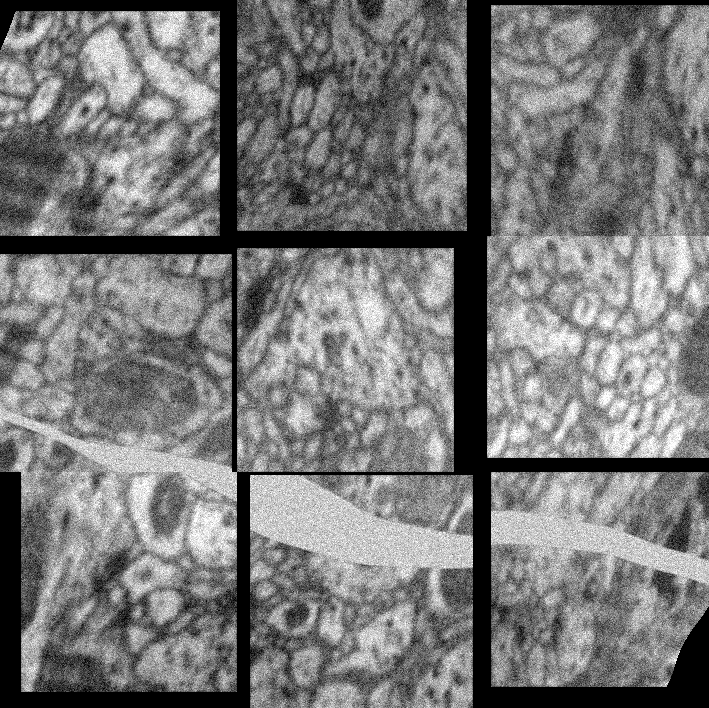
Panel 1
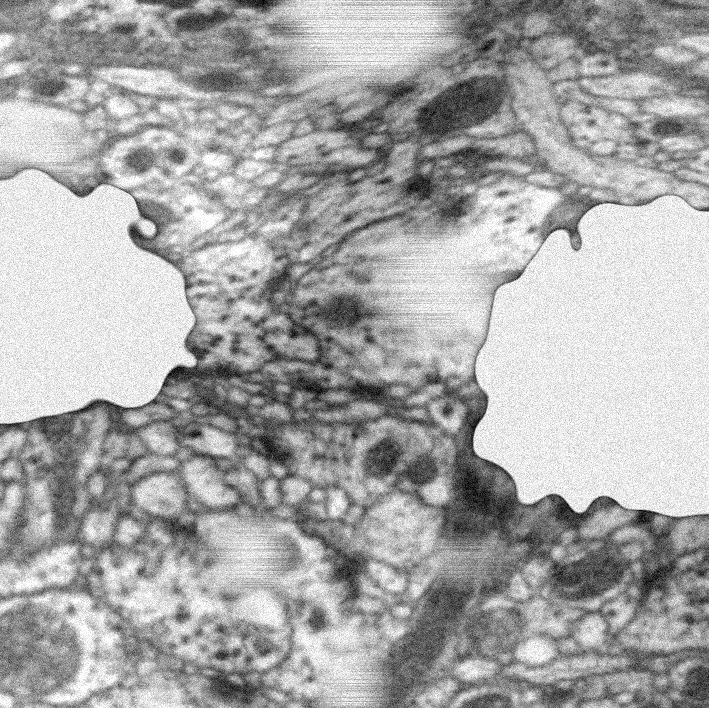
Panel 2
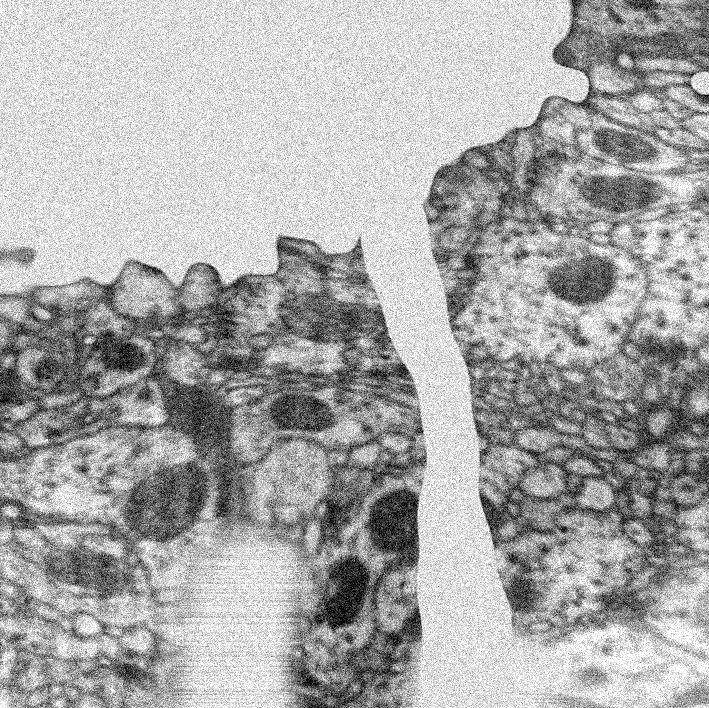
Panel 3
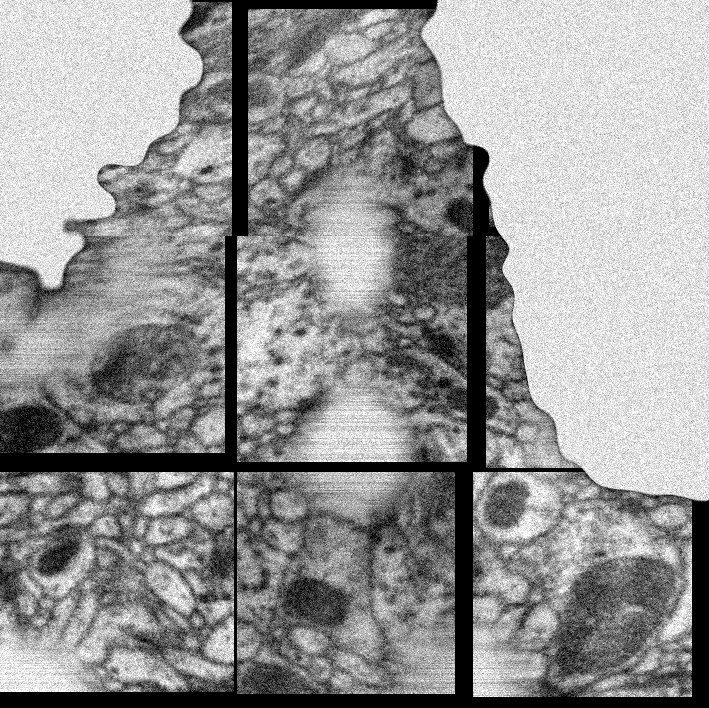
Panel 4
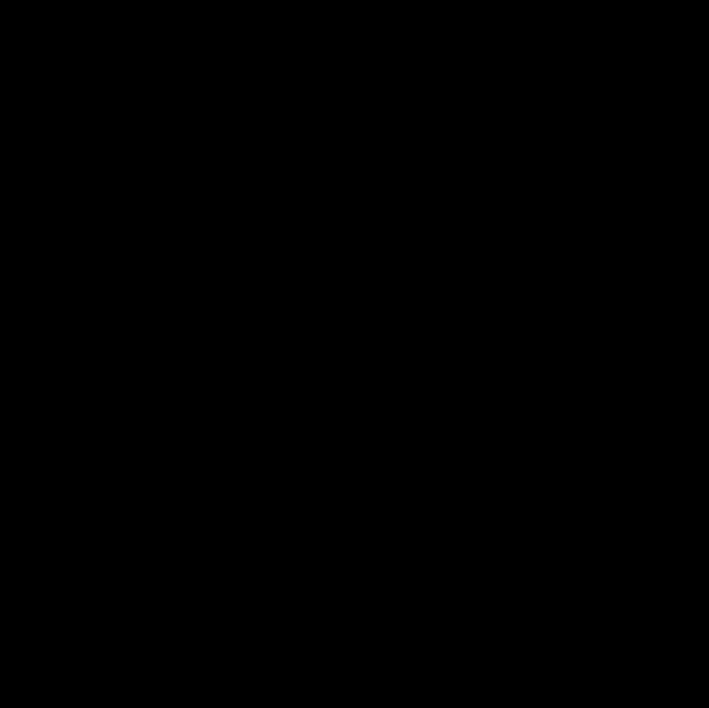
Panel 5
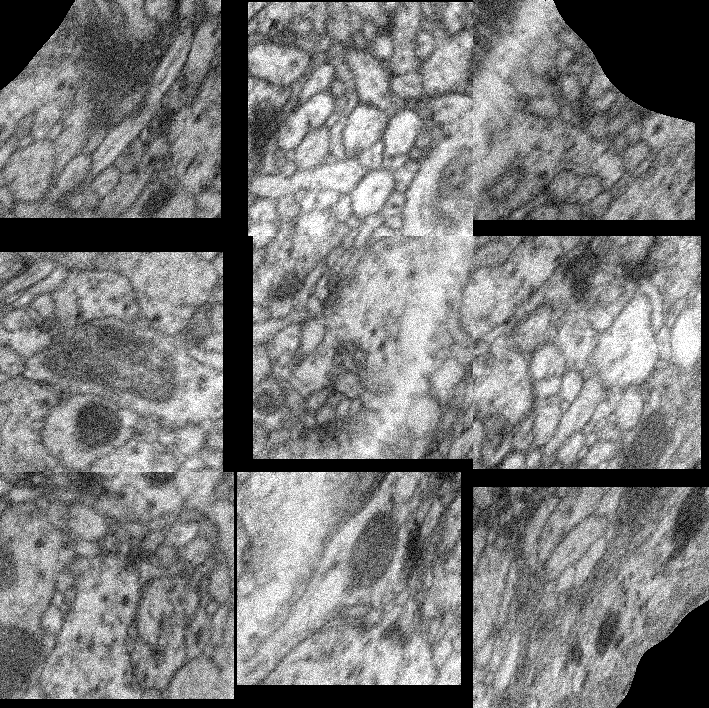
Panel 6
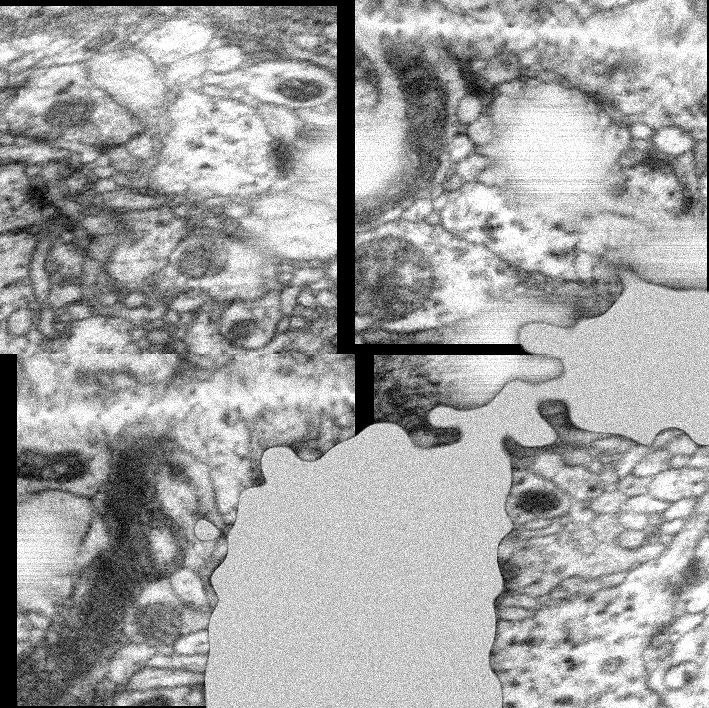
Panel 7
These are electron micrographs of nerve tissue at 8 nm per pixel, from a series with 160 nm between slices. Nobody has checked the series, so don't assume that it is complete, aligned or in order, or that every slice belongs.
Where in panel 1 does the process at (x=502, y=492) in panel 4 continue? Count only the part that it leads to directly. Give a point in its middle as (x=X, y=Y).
(x=157, y=507)

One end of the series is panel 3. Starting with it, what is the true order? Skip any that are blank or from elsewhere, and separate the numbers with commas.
3, 2, 7, 1, 6, 4

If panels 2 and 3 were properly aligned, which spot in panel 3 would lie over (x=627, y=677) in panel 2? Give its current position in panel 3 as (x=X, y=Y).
(x=56, y=663)

